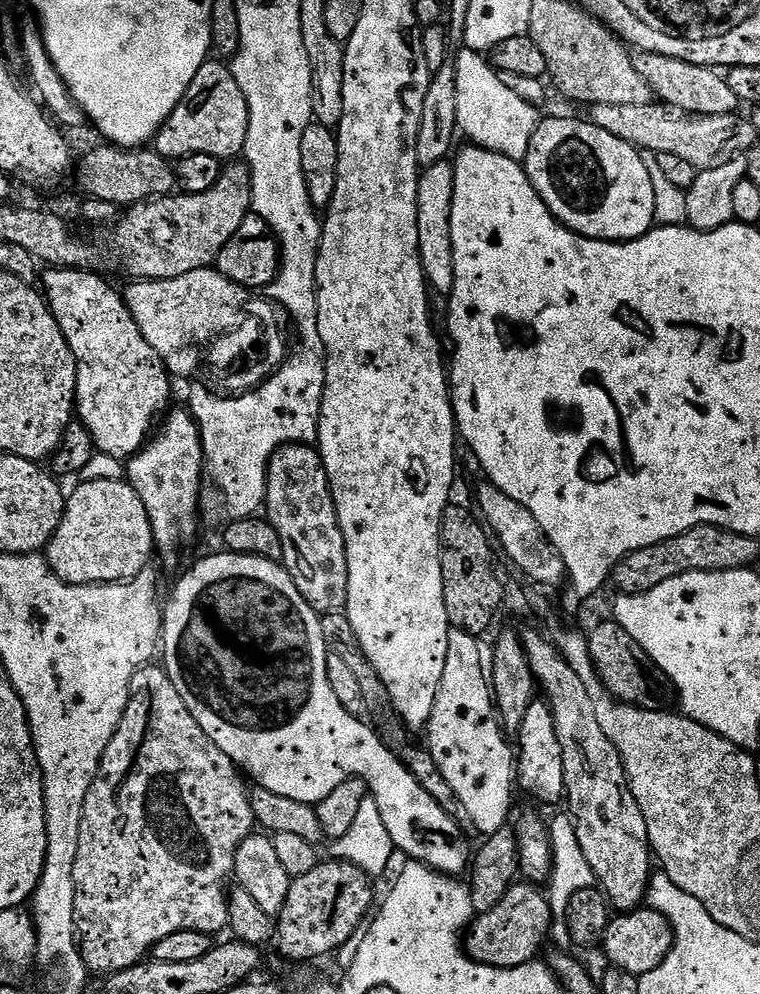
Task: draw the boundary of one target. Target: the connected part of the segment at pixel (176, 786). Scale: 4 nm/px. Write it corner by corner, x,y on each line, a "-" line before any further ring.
156,664
145,665
136,672
131,679
130,694
127,708
123,712
122,722
118,730
112,735
110,745
103,752
102,762
99,764
99,772
91,784
86,796
81,820
81,834
79,835
78,856
74,864
74,882
77,886
77,897
74,900
74,918
76,919
76,934
80,956
85,962
89,973
97,972
100,978
112,977
116,972
124,971
141,963
149,955
156,944
162,942
168,935
172,935
180,929
187,929
190,922
180,913
180,908
220,908
226,904
226,890
216,880
229,879
234,873
234,858
238,854
238,846
253,835
254,825
258,816
254,811
254,800
248,797
248,788
245,777
242,775
236,763
198,726
194,714
182,702
182,694
178,694
178,686
170,682
167,672

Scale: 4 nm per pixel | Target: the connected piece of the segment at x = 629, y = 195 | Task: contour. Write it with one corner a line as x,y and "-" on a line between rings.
552,116
549,120
541,119
534,130
534,138
530,138
530,150
523,160
524,172
530,178
530,182
534,186
534,190
538,190
538,194
542,198
542,202
546,202
546,206
552,213
556,215
557,220
561,224
571,230
577,232
579,236
585,236
591,240
610,240
613,242
623,242
625,240
637,240
642,238
647,232
652,231
656,224
654,218
654,182
650,182
650,170
648,169
649,161
640,157
639,147
630,142
622,142
622,138
614,138
614,134
606,134
606,130
602,130
598,126
594,126
592,121
587,118
575,120
572,116

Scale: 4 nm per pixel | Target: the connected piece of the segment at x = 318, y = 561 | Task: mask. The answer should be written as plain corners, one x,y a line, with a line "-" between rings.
281,450
272,455
264,508
267,520
278,530
278,538
282,538
282,563
290,578
294,578
298,594
321,614
339,608
341,611
348,603
346,542
319,451

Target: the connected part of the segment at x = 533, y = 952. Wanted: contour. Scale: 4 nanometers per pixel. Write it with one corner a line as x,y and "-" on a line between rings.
513,883
508,892
492,910
479,914
466,932
466,952
480,964
495,968
513,968
530,963
541,954
540,947
549,939
552,924
548,897
539,892
535,883

